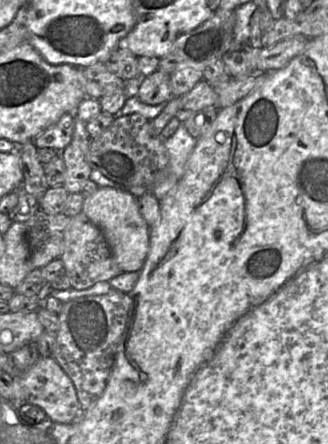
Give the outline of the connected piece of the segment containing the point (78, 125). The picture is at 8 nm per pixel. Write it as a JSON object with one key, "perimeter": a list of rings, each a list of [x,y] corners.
{"perimeter":[[[75,117],[74,132],[70,144],[61,151],[66,166],[64,186],[71,193],[80,193],[88,180],[92,168],[87,161],[90,137],[87,123]]]}

